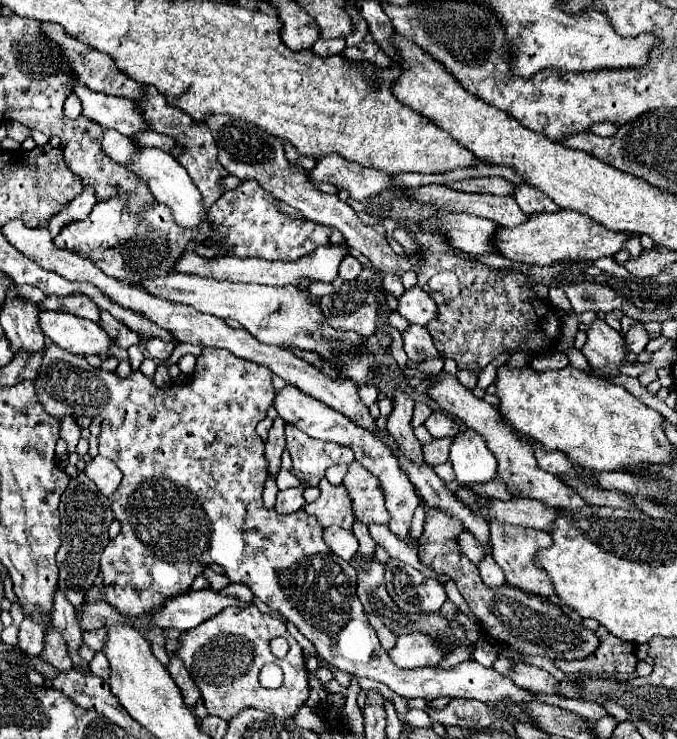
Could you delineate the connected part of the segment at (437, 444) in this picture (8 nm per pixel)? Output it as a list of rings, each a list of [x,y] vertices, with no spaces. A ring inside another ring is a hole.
[[[442,437],[442,439],[434,439],[428,445],[422,445],[424,461],[432,463],[432,467],[440,465],[440,463],[446,463],[448,461],[448,447],[450,447],[450,443],[452,443],[452,439]]]

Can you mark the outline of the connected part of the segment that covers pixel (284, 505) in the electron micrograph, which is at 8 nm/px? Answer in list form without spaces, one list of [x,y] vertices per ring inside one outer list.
[[[294,487],[294,489],[286,489],[286,491],[278,491],[278,497],[276,497],[276,511],[278,513],[296,513],[304,507],[304,487]]]

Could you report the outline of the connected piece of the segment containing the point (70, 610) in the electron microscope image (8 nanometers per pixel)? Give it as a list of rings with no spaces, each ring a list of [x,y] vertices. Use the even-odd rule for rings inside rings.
[[[56,589],[54,595],[54,607],[50,613],[52,619],[52,627],[60,627],[60,631],[64,631],[64,635],[68,635],[68,647],[72,647],[72,661],[76,663],[76,667],[88,667],[88,663],[84,663],[76,651],[82,645],[82,629],[76,627],[76,617],[74,617],[76,609],[74,605],[66,599],[66,595]]]

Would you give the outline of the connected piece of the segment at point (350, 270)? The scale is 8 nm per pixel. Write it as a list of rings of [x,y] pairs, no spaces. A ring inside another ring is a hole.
[[[346,255],[346,257],[342,259],[342,263],[340,263],[340,277],[342,277],[344,281],[354,281],[360,271],[362,271],[362,263],[360,263],[356,257]]]

